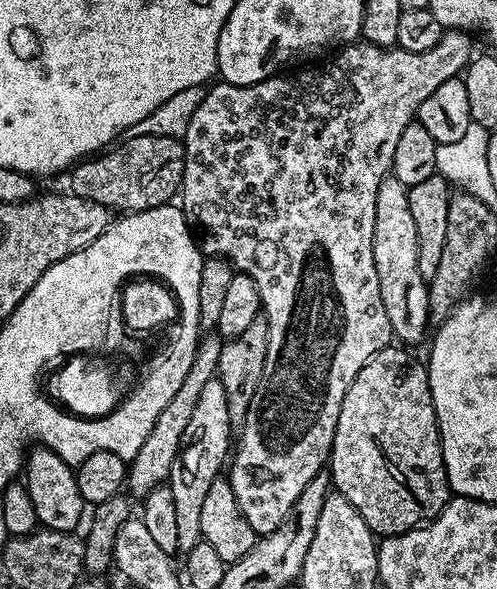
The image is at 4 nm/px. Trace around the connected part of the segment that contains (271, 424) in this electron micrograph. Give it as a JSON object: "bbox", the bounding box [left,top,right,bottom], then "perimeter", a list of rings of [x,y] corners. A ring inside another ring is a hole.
{"bbox":[179,30,474,537],"perimeter":[[[446,30],[432,49],[423,49],[423,53],[404,51],[402,47],[379,47],[375,43],[358,41],[350,43],[338,50],[330,63],[317,67],[314,71],[301,71],[298,75],[278,74],[262,83],[240,87],[230,83],[218,82],[218,87],[210,86],[205,92],[202,103],[195,109],[194,116],[187,125],[183,138],[185,145],[185,175],[181,178],[179,188],[179,206],[189,222],[197,246],[209,257],[220,257],[226,261],[234,261],[241,255],[244,274],[251,276],[261,294],[263,318],[269,327],[267,333],[267,365],[263,369],[263,381],[255,393],[255,401],[251,401],[251,409],[247,409],[245,424],[239,428],[241,440],[236,440],[235,450],[231,455],[231,466],[227,478],[231,489],[235,489],[235,501],[239,501],[239,509],[243,509],[243,517],[251,525],[251,529],[259,537],[271,533],[287,517],[291,505],[307,489],[307,481],[311,477],[322,474],[333,447],[335,425],[339,421],[339,413],[343,409],[343,397],[355,381],[359,369],[375,357],[384,347],[390,346],[393,330],[387,321],[387,313],[383,309],[383,301],[379,293],[379,277],[375,273],[375,257],[373,256],[373,234],[375,233],[375,197],[379,193],[379,185],[392,172],[395,147],[399,137],[407,129],[409,123],[417,118],[419,105],[443,85],[443,81],[458,78],[474,58],[473,43],[468,30]],[[245,227],[253,227],[245,235]],[[261,235],[277,235],[269,248],[260,247],[257,242]]]}

